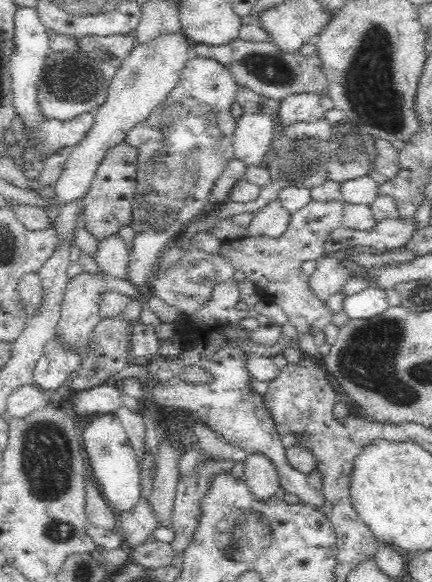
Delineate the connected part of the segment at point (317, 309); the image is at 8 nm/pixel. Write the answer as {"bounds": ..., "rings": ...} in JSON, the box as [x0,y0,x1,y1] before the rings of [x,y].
{"bounds":[216,199,345,334],"rings":[[[313,199],[307,206],[303,206],[299,212],[295,212],[295,214],[291,213],[289,228],[287,228],[287,232],[283,236],[279,238],[246,236],[223,240],[221,248],[219,248],[216,254],[223,260],[230,262],[235,269],[244,272],[245,276],[253,281],[256,286],[259,286],[263,292],[270,294],[269,300],[282,308],[288,317],[288,323],[297,329],[297,333],[315,334],[319,330],[323,331],[327,327],[327,324],[331,324],[331,318],[334,315],[331,312],[331,308],[329,308],[329,304],[327,304],[327,300],[317,295],[315,289],[311,287],[310,276],[306,276],[301,271],[301,264],[309,262],[309,260],[319,260],[319,258],[325,255],[327,238],[329,238],[329,235],[335,228],[342,227],[343,208],[345,208],[343,199],[331,202],[319,202]]]}

